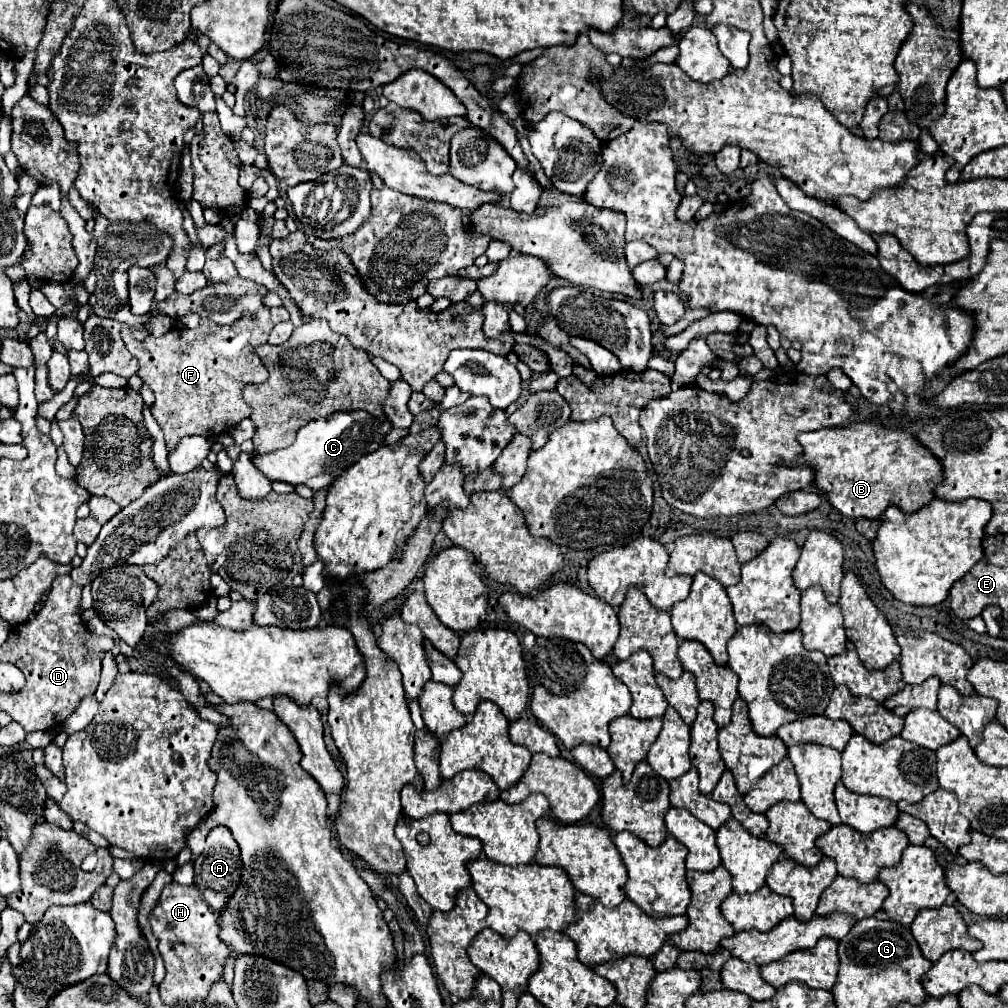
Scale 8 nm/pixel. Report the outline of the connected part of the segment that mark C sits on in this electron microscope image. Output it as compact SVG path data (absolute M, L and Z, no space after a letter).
M338 411L328 419L316 419L304 425L298 431L296 441L286 447L264 455L254 455L252 463L270 479L270 481L284 481L292 485L306 485L312 491L328 489L336 477L342 475L350 465L354 465L362 455L376 451L382 443L386 433L390 433L390 423L380 423L368 411Z

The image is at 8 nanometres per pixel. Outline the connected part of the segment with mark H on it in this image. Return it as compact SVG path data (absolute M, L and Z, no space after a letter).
M166 885L158 903L150 911L150 927L166 963L166 977L159 985L162 1001L168 1007L192 1007L194 1003L202 1003L208 997L210 987L224 977L224 965L232 953L220 939L220 923L202 899L200 891L194 885Z

